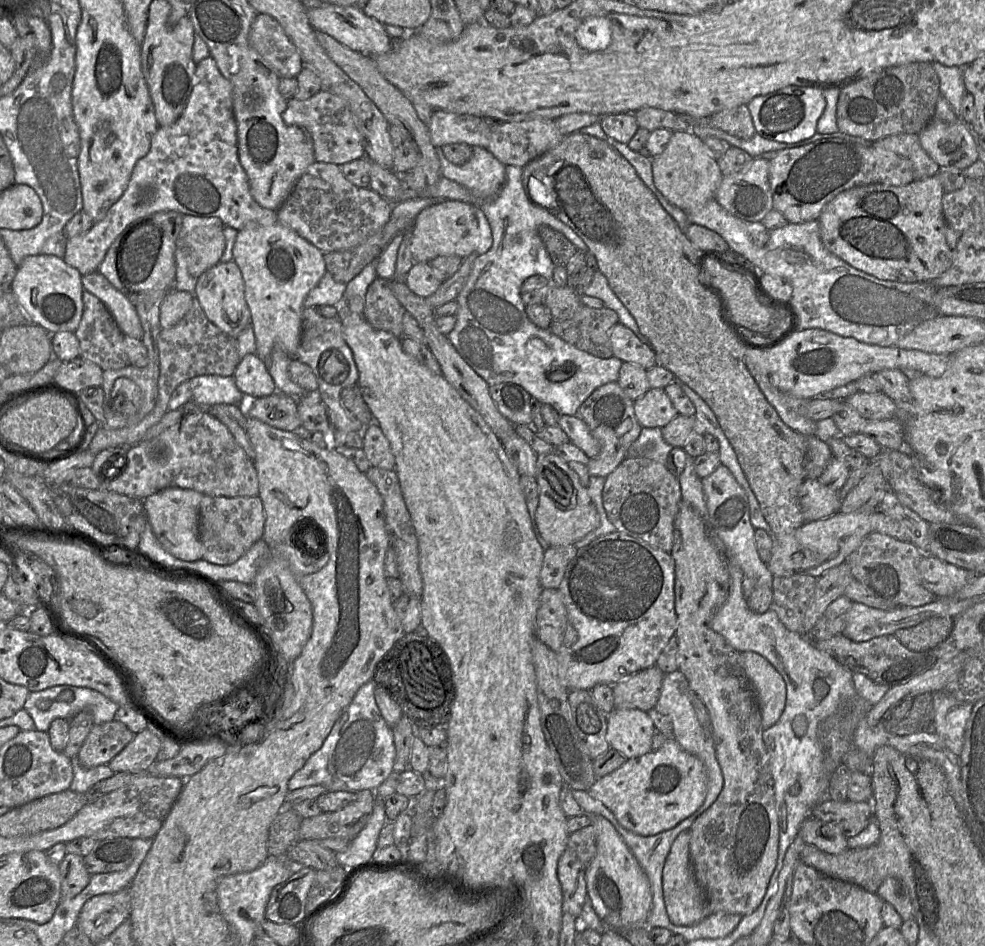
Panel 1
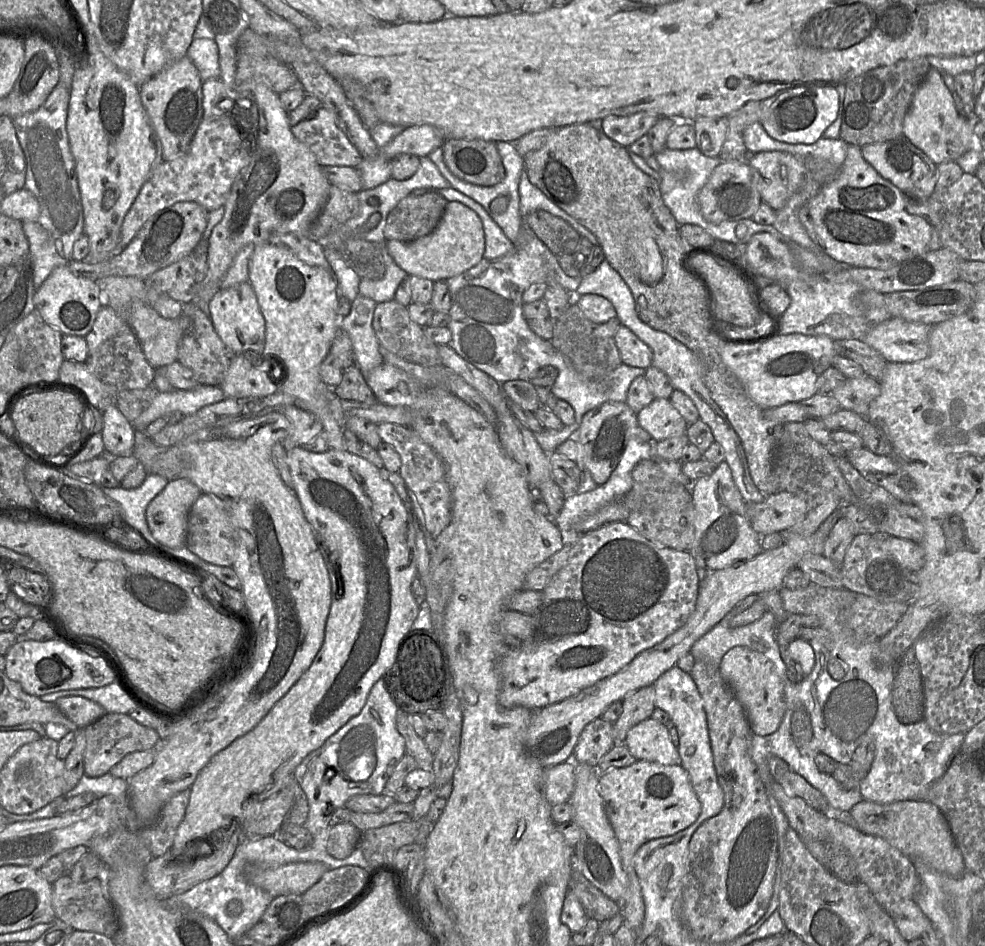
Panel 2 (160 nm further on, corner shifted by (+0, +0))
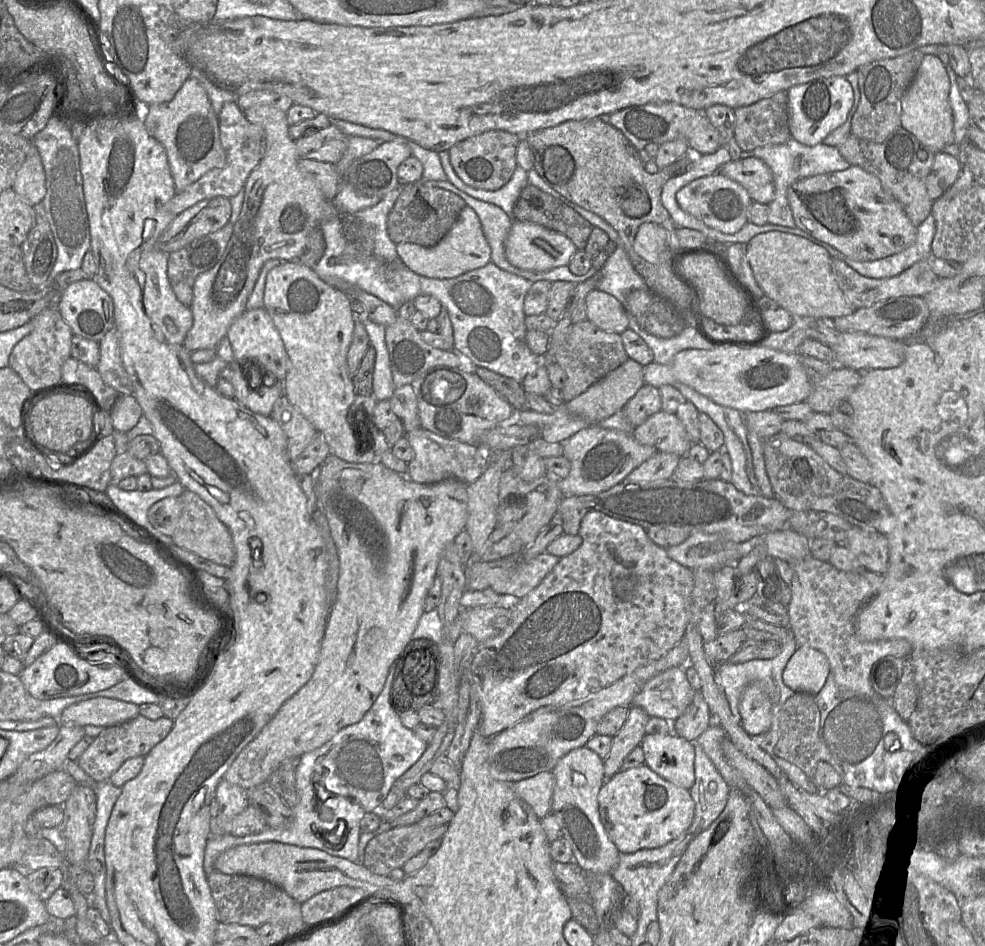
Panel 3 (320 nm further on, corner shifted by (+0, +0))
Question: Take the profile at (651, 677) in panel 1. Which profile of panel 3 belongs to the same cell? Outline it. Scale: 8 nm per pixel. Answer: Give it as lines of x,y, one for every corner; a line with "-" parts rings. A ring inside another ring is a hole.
630,706
627,719
613,737
612,747
608,757
604,760
604,782
620,771
627,755
637,746
646,734
646,724
649,716
638,706

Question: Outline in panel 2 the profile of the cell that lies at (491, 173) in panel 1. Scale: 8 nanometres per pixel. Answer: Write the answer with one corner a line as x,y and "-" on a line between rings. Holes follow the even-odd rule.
498,141
496,142
496,146
505,168
505,178
502,182
494,186
479,186
456,177
444,162
442,146
430,152
428,157
436,165
443,177
451,184
452,188
479,203
487,211
491,218
501,227
507,237
516,244
518,243
518,238
524,226
524,218
520,213
519,195
520,179
524,170
524,158
518,153
515,148
515,144
513,143

